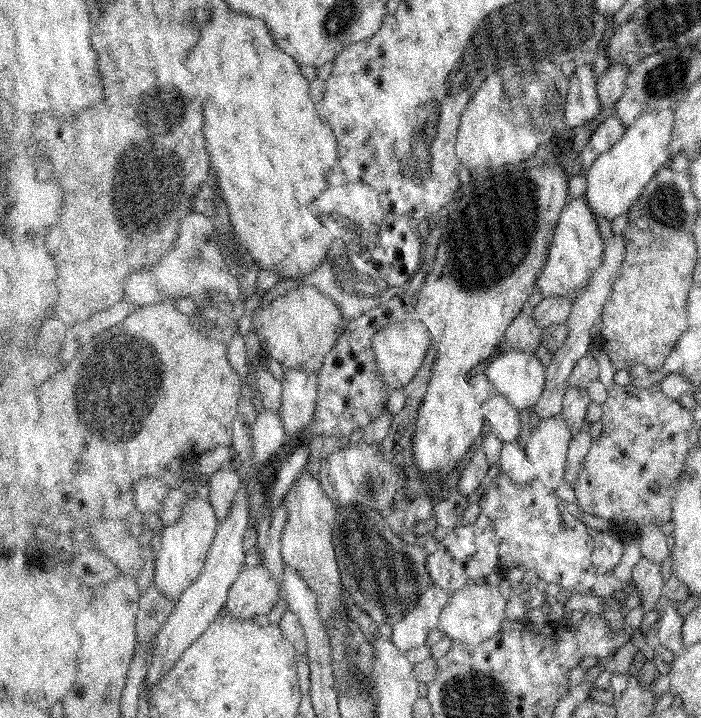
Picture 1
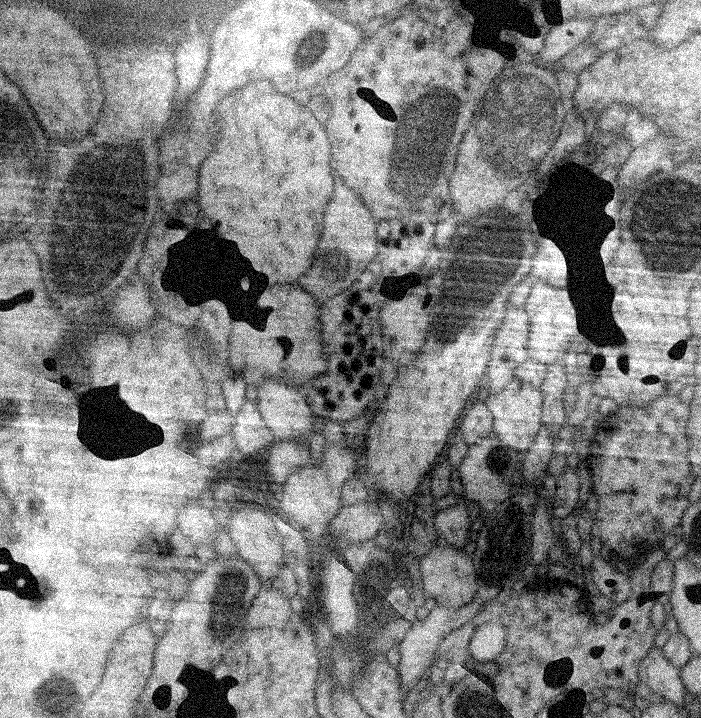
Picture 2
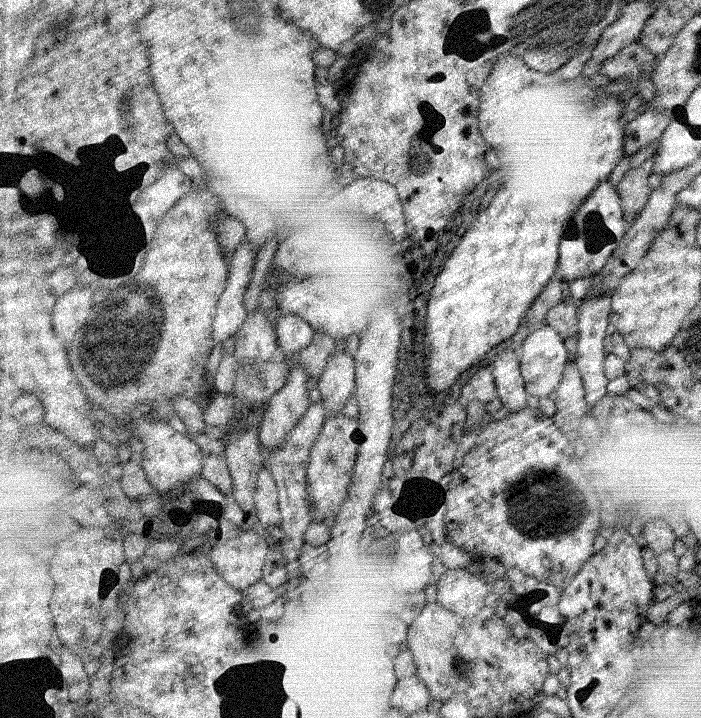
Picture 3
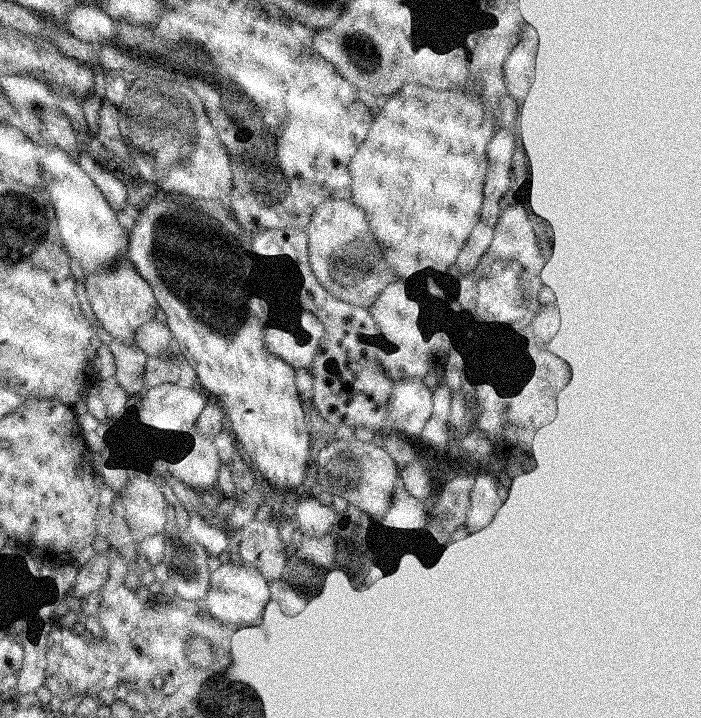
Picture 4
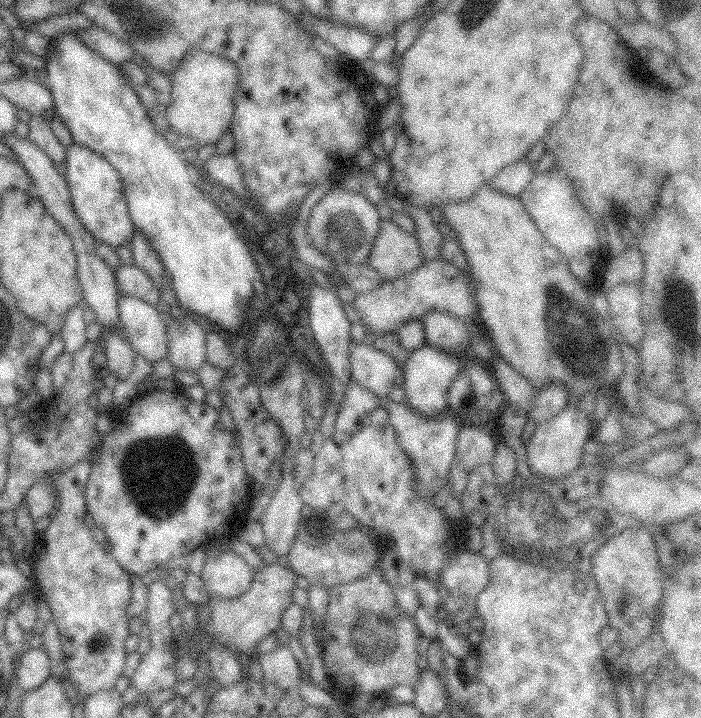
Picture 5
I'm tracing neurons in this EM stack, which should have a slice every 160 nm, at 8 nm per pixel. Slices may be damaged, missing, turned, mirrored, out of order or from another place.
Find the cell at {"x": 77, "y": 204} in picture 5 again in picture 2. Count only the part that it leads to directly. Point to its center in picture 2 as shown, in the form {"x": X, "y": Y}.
{"x": 557, "y": 316}

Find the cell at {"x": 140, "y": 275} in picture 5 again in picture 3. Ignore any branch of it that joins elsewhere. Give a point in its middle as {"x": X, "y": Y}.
{"x": 565, "y": 317}

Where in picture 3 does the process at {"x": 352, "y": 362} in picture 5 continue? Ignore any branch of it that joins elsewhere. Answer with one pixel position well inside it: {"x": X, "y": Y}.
{"x": 338, "y": 383}

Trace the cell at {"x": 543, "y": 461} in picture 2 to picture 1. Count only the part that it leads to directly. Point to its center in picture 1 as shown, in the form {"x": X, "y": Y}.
{"x": 588, "y": 308}

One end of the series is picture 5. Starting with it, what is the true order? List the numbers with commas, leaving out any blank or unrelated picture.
5, 3, 1, 4, 2

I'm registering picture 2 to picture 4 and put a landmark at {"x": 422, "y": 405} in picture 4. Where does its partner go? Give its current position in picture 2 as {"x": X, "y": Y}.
{"x": 260, "y": 393}

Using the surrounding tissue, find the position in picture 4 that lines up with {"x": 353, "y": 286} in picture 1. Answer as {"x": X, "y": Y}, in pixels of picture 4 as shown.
{"x": 361, "y": 269}

